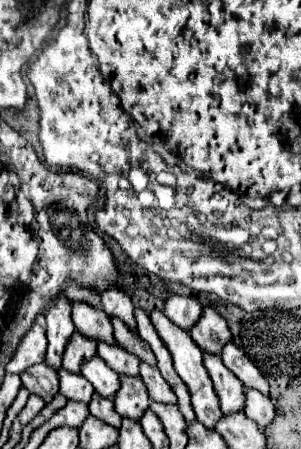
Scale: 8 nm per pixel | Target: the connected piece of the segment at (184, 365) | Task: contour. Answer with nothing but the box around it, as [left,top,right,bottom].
[150,310,224,430]

